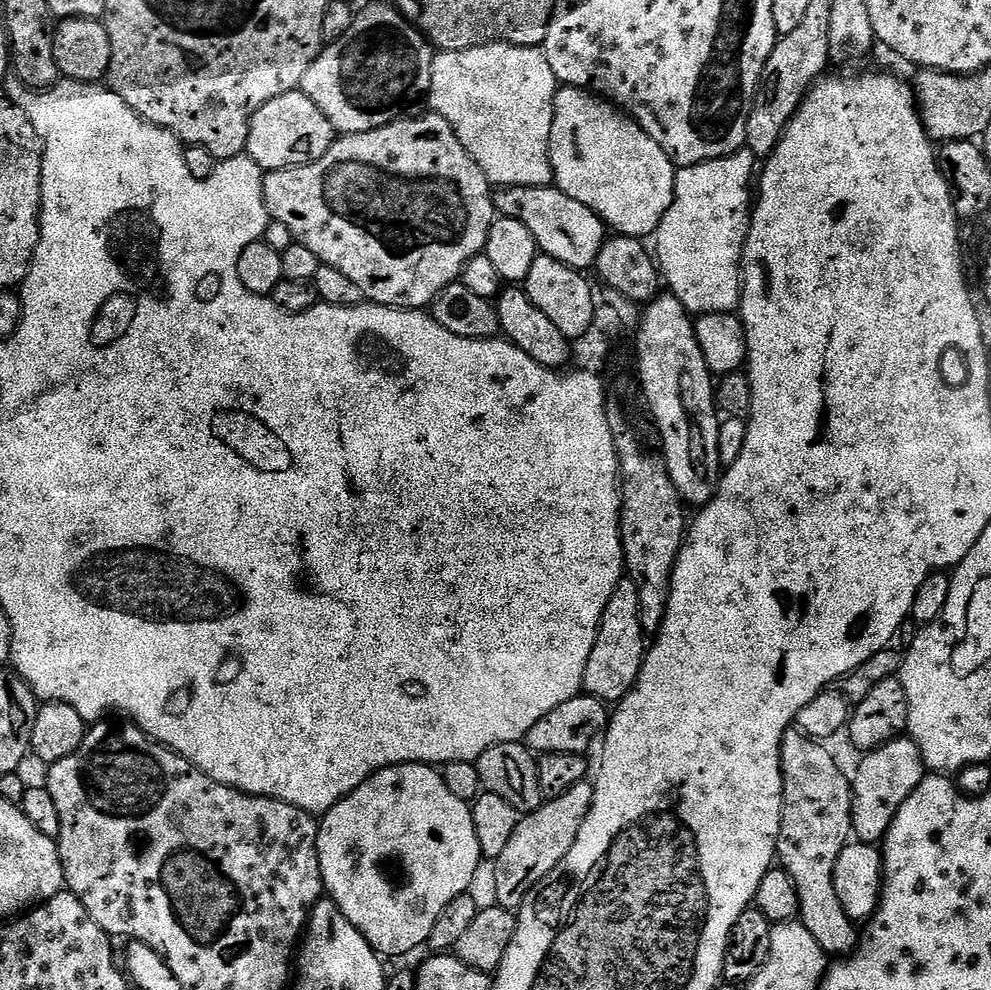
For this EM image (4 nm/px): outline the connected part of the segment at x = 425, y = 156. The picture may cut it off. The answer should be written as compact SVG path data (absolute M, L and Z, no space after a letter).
M427 114L428 116L420 116L417 120L404 120L408 118L398 118L393 124L388 124L385 128L378 130L370 130L362 134L354 134L353 136L341 135L339 138L333 139L330 150L326 150L326 154L322 158L318 158L313 164L301 164L294 168L283 168L277 172L269 172L264 177L264 201L268 207L268 215L272 220L280 220L282 226L286 226L286 230L290 230L293 241L302 246L310 246L310 250L314 250L314 254L318 254L321 264L329 264L334 266L334 270L342 270L342 274L346 274L346 278L351 278L364 295L365 301L381 305L386 308L407 308L409 310L424 310L431 306L438 298L438 294L442 294L442 290L446 290L446 286L457 283L463 277L464 268L470 262L470 258L481 255L486 246L486 238L490 234L490 226L492 221L497 219L498 213L494 203L494 188L488 183L486 174L482 174L482 170L478 166L478 162L474 162L474 158L470 158L470 154L462 146L462 142L458 142L458 138L454 134L454 130L450 126L450 122L446 122L446 118L435 114Z

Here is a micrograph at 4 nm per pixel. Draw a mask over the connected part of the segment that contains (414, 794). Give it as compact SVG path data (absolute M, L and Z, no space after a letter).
M396 764L393 768L383 768L376 772L362 786L358 786L346 798L342 798L328 812L323 813L319 821L320 837L318 838L318 854L322 866L322 878L327 895L340 907L342 914L350 918L350 922L368 939L368 945L376 949L377 953L388 956L404 956L415 948L424 948L430 938L430 930L434 930L434 922L438 922L438 914L454 902L454 898L465 895L476 876L476 871L482 865L478 834L474 834L472 810L469 804L462 802L449 790L443 775L431 764Z

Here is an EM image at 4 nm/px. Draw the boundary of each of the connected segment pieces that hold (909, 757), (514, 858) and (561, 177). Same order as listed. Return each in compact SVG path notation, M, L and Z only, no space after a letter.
M911 738L886 742L886 746L867 753L863 759L864 761L856 768L856 777L853 775L850 780L852 785L852 830L859 843L879 845L884 835L890 830L898 810L902 810L902 802L906 802L906 798L910 798L910 794L918 790L918 786L925 778L926 769L922 754Z
M587 779L578 782L571 790L566 790L553 800L545 800L538 810L521 815L518 826L514 826L514 835L506 850L494 861L496 868L496 900L501 908L518 910L534 888L549 876L556 867L570 854L570 846L582 830L586 814L594 802L594 787Z
M567 86L557 91L548 157L555 187L590 206L613 233L651 237L670 210L676 165L635 120L591 91Z

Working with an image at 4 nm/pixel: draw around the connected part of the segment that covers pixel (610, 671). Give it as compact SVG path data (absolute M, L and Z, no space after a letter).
M623 579L614 590L610 602L606 602L606 610L602 614L600 633L594 642L594 650L590 650L590 662L586 662L583 691L589 696L615 705L634 687L638 674L642 670L646 651L646 634L638 618L638 590L636 583Z

